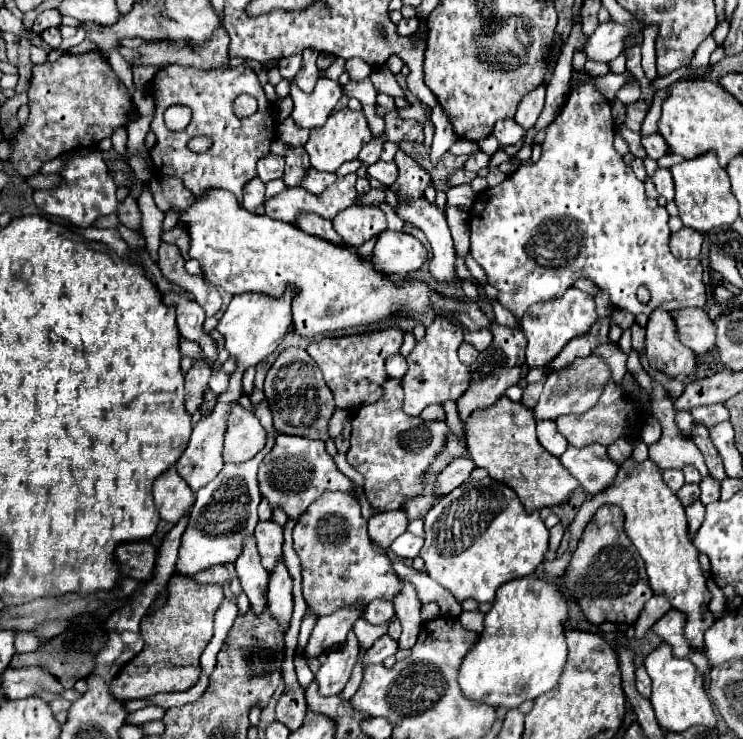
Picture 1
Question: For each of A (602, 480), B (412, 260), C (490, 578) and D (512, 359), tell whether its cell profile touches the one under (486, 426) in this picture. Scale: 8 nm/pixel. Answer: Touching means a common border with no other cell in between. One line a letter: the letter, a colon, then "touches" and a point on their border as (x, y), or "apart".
A: touches (569, 471)
B: apart
C: touches (515, 493)
D: touches (484, 409)

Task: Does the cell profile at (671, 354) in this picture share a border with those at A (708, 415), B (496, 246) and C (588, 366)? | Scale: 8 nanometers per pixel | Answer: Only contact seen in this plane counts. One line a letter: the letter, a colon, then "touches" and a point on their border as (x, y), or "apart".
A: apart
B: touches (661, 309)
C: apart

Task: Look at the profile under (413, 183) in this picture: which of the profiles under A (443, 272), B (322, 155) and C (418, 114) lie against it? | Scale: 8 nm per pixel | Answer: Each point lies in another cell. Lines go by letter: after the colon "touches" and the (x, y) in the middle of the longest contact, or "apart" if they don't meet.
A: touches (411, 200)
B: apart
C: apart

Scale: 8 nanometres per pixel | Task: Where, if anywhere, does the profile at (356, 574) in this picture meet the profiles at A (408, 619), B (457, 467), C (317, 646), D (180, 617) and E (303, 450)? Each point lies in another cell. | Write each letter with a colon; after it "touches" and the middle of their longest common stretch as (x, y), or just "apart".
A: touches (399, 590)
B: apart
C: touches (340, 607)
D: apart
E: touches (321, 494)

